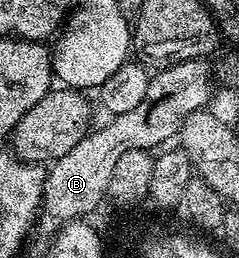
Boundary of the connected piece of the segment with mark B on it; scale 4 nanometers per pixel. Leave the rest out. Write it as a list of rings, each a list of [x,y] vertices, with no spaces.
[[[202,58],[199,60],[184,60],[178,64],[165,64],[162,72],[154,71],[149,77],[147,94],[143,94],[143,102],[139,106],[134,106],[132,110],[127,110],[127,114],[119,114],[112,117],[102,128],[94,127],[92,131],[84,136],[63,158],[52,161],[48,165],[45,173],[45,195],[41,198],[39,209],[39,224],[49,231],[49,234],[56,233],[65,227],[66,224],[88,217],[88,212],[93,212],[104,201],[107,196],[111,170],[115,170],[115,162],[119,162],[119,157],[129,148],[143,148],[146,150],[157,150],[169,139],[176,137],[181,130],[181,124],[191,114],[202,111],[205,104],[213,96],[213,84],[215,85],[215,72],[210,61]]]

